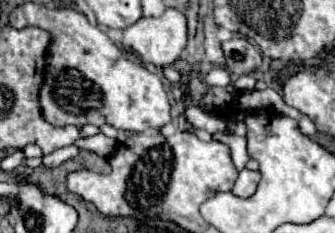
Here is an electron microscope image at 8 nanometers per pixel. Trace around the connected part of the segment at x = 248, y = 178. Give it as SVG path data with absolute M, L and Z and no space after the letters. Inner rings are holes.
M242 170L232 192L234 196L238 198L250 198L254 192L256 192L256 186L258 186L258 180L260 180L260 174L258 172L250 172L250 170Z

